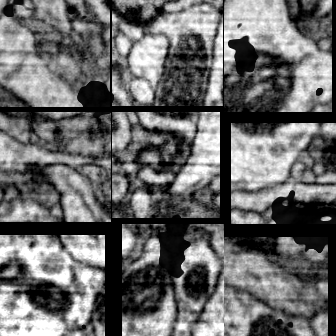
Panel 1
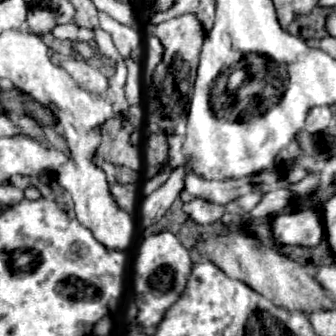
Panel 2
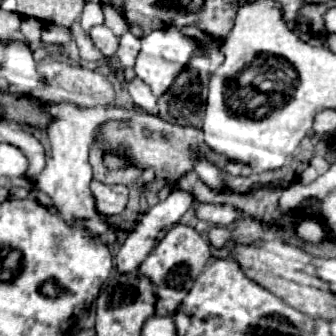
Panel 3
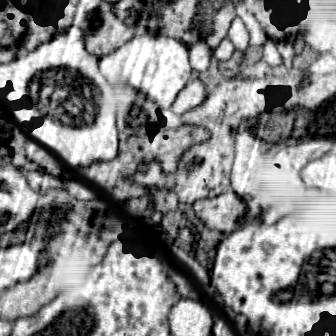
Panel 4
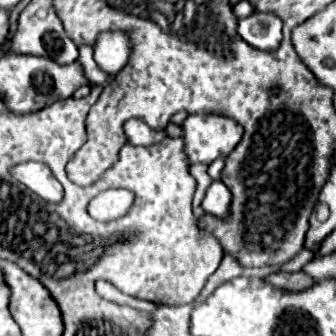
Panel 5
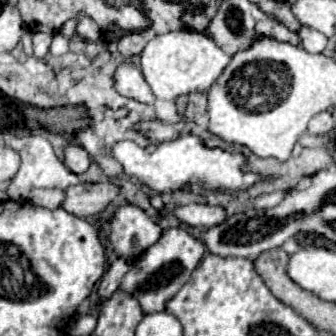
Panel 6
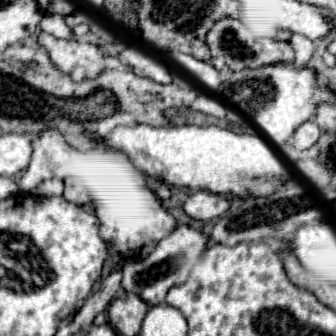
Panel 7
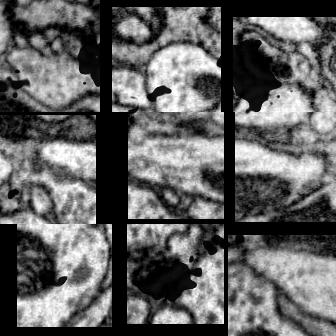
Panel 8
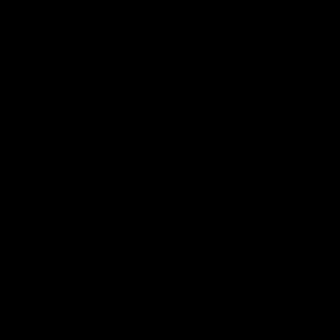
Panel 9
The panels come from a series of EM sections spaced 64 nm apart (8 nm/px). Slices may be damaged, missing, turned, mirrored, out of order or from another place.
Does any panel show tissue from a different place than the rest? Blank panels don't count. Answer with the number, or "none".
5

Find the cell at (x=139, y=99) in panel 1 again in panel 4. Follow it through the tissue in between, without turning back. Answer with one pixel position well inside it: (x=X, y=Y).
(x=190, y=97)

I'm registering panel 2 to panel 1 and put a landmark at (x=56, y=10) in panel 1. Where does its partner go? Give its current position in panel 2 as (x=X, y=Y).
(x=70, y=15)

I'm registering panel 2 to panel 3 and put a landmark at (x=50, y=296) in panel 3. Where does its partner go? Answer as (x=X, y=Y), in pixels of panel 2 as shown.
(x=69, y=295)

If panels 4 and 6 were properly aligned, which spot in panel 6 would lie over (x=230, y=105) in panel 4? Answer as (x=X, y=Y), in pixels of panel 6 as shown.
(x=96, y=97)

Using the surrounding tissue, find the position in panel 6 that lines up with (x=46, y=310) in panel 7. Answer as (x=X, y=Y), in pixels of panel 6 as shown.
(x=36, y=321)

